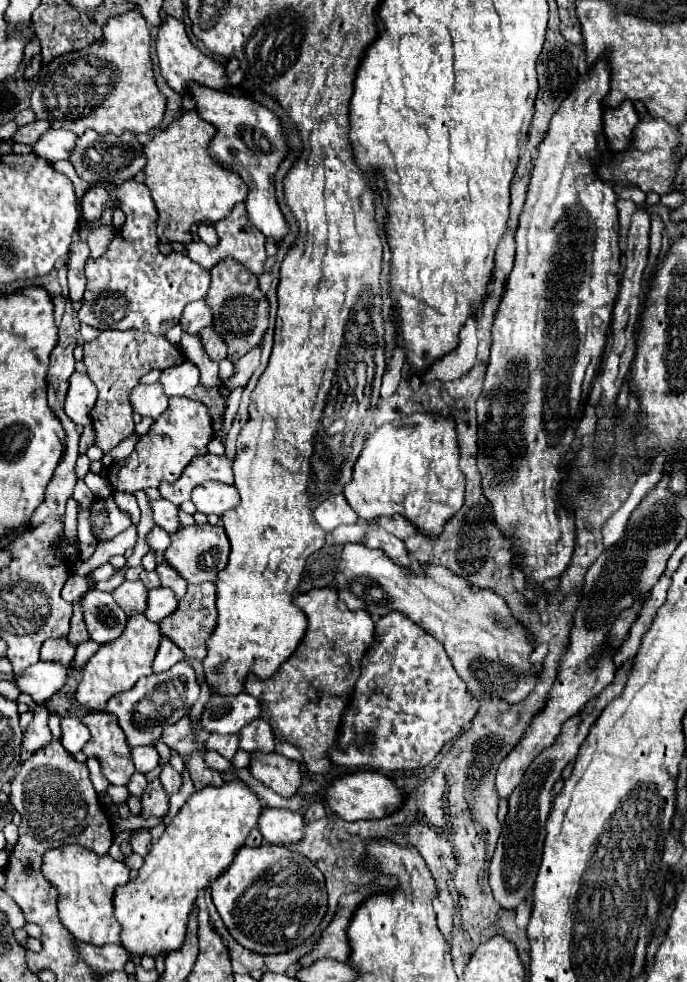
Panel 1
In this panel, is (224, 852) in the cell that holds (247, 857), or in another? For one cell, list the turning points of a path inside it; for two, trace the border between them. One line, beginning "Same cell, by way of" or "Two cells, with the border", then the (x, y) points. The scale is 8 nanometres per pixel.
Two cells, with the border (210, 887), (212, 882), (224, 870), (227, 870), (227, 867), (230, 867), (236, 854), (245, 845)

